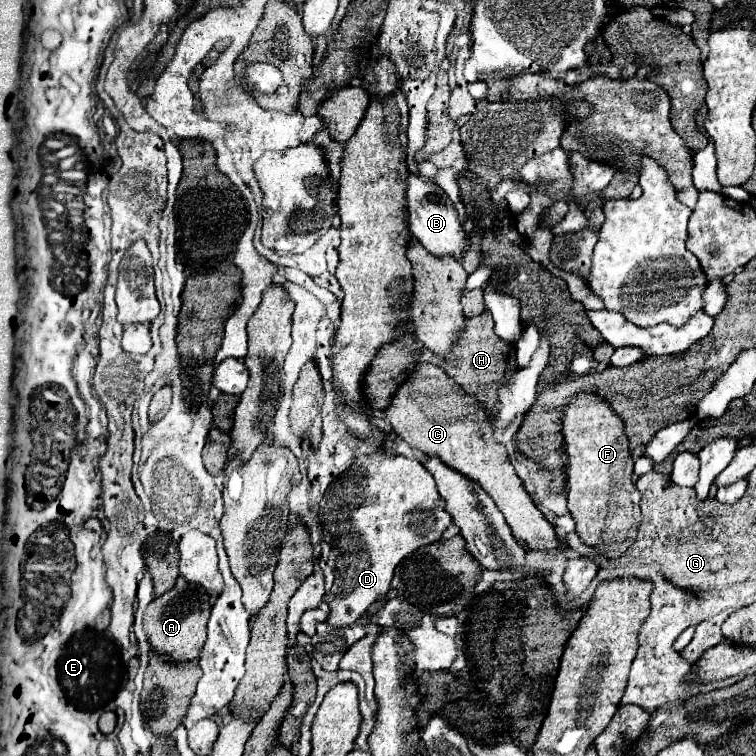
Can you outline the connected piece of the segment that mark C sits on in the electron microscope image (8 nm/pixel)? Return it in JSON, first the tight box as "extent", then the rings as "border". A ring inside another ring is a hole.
{"extent":[383,362,559,552],"border":[[[419,362],[405,378],[405,384],[393,392],[393,404],[383,410],[383,420],[409,446],[421,450],[429,458],[443,460],[445,466],[457,470],[469,480],[479,482],[481,488],[495,500],[511,528],[511,534],[517,542],[523,542],[523,548],[553,552],[559,546],[555,528],[533,504],[531,496],[525,492],[519,476],[509,464],[505,446],[493,440],[493,426],[487,410],[473,396],[465,394],[457,382],[445,376],[439,366]]]}

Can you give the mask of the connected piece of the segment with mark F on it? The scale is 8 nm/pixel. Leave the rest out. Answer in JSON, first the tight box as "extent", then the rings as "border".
{"extent":[563,394,641,558],"border":[[[579,394],[565,408],[563,434],[569,454],[567,500],[581,542],[593,546],[605,558],[623,556],[635,542],[641,526],[641,494],[633,484],[633,458],[621,418],[611,406],[593,394]]]}

